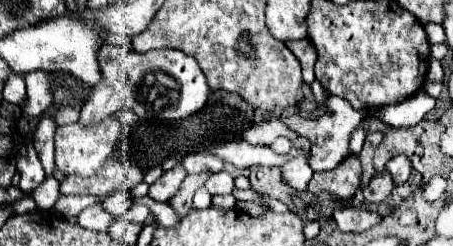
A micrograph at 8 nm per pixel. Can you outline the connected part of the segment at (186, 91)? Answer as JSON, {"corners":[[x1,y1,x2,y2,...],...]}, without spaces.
{"corners":[[106,45,98,53,100,69,102,69,102,81,92,87,92,95,88,103,80,109,80,125,94,125,100,123,104,117,120,111,120,109,130,109,142,119,164,119,164,121,176,121,184,119,188,115,198,113,210,95,208,81,198,67,196,59,184,55,182,51,172,51,172,49,158,49,154,53,106,53]]}

